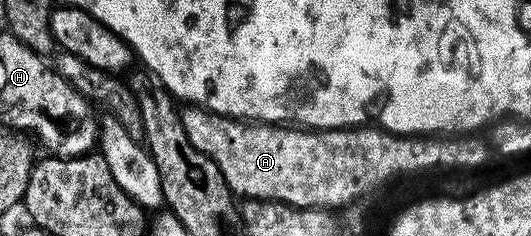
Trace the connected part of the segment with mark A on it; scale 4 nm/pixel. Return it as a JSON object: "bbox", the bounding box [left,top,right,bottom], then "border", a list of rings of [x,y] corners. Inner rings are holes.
{"bbox":[180,106,488,209],"border":[[[188,106],[180,112],[180,121],[186,130],[186,138],[202,154],[206,154],[222,170],[229,190],[237,197],[249,200],[275,200],[290,204],[295,209],[309,209],[313,204],[327,201],[336,203],[347,200],[356,192],[379,184],[392,172],[408,171],[411,168],[431,167],[432,164],[456,164],[461,170],[480,168],[488,160],[487,139],[479,140],[476,134],[461,134],[457,140],[445,141],[439,134],[397,134],[386,132],[379,126],[359,128],[325,128],[309,130],[299,126],[284,124],[261,124],[246,120],[232,120],[229,116],[219,116],[204,108]]]}

